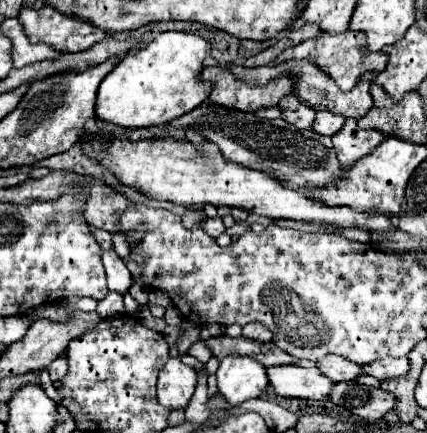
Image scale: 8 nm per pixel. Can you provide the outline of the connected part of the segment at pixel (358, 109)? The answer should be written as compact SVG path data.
M287 61L287 63L283 63L283 65L267 65L267 67L263 67L263 73L251 73L251 75L247 75L247 67L233 67L233 63L227 63L227 65L229 65L229 69L231 69L237 77L249 81L251 85L263 85L263 83L269 81L269 77L273 79L273 77L277 77L279 73L289 71L291 77L293 77L293 83L295 83L295 89L293 89L295 95L297 95L303 103L311 105L311 107L317 109L317 111L319 111L319 109L321 109L321 111L333 111L333 113L341 113L341 115L345 115L345 117L361 119L361 117L367 113L367 109L371 109L371 105L373 105L373 99L371 99L371 93L369 93L369 81L361 79L355 89L343 93L343 89L339 89L339 85L335 85L335 81L331 81L331 77L327 77L327 73L323 73L321 69L317 69L317 65L311 65L311 61Z

